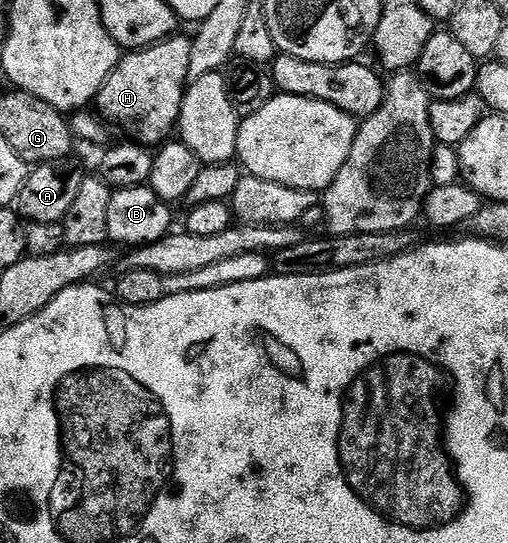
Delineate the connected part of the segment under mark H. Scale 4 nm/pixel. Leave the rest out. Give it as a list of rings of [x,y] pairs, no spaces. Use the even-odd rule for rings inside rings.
[[[176,33],[141,51],[124,54],[109,73],[97,96],[97,111],[108,124],[120,127],[124,136],[144,145],[162,144],[172,138],[179,122],[183,93],[189,80],[191,39]]]

